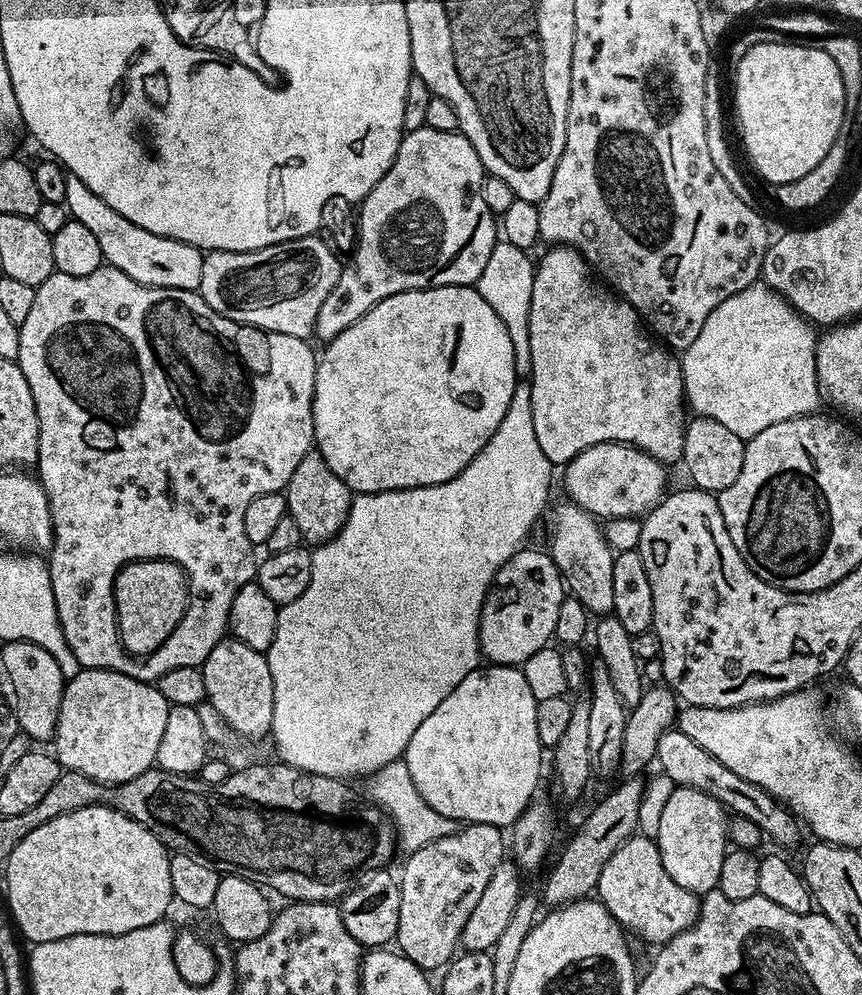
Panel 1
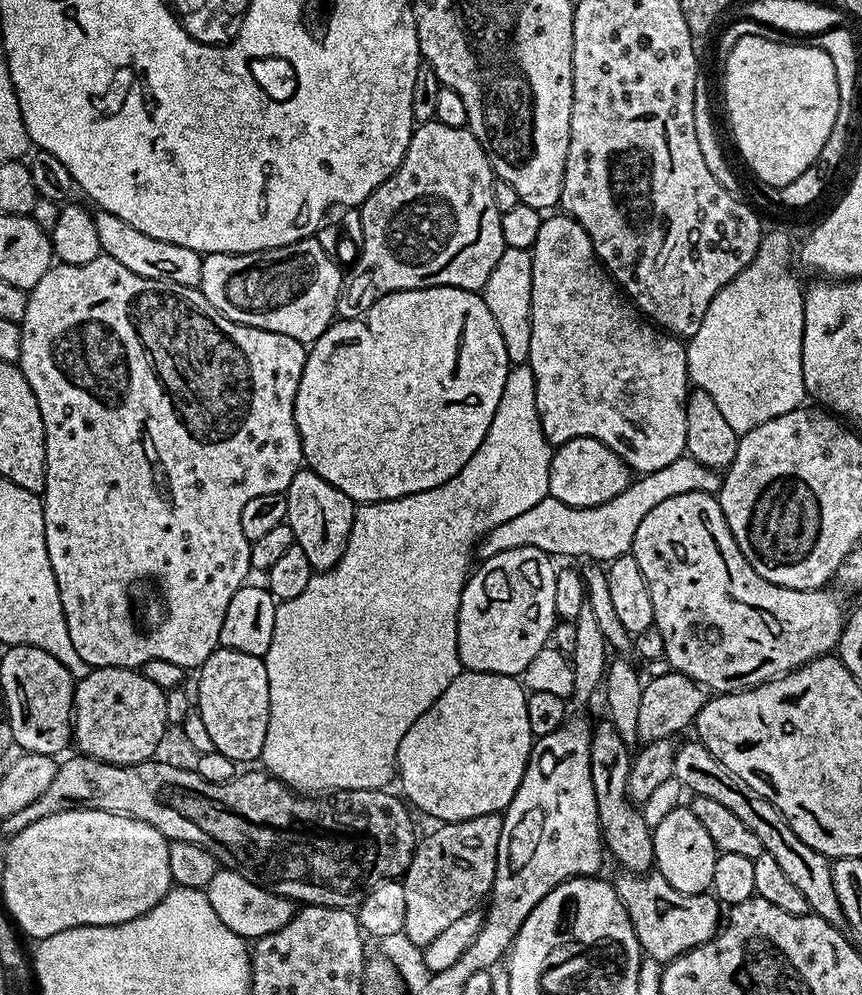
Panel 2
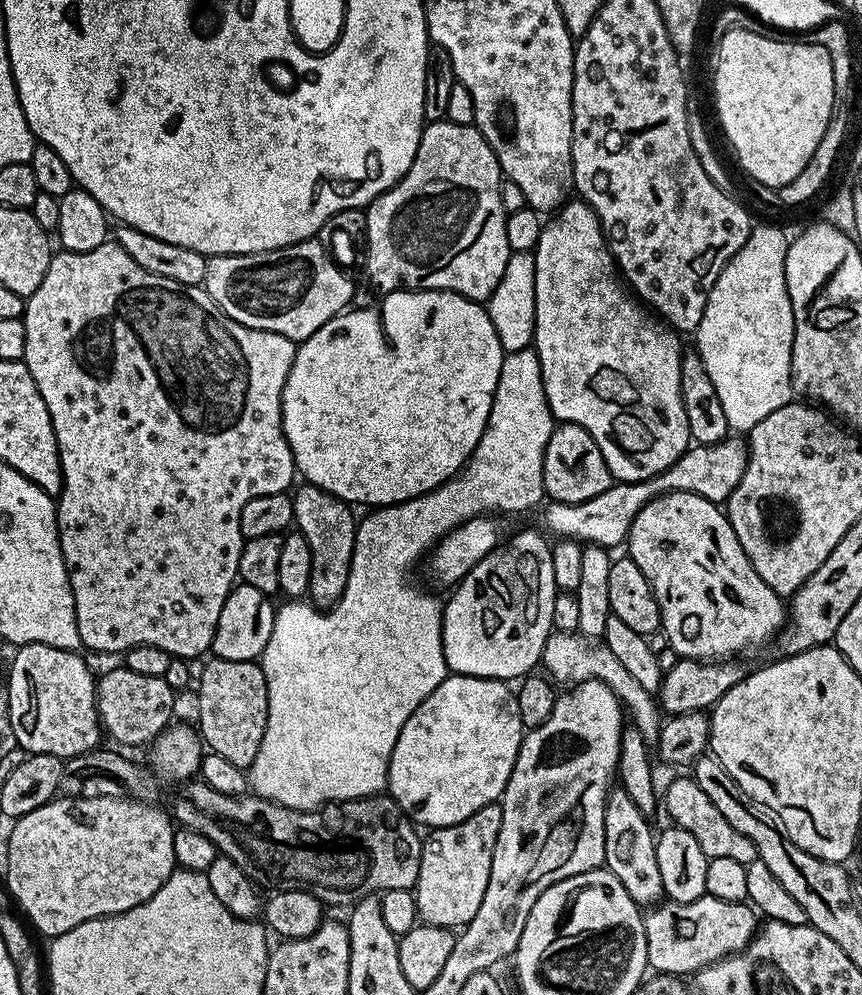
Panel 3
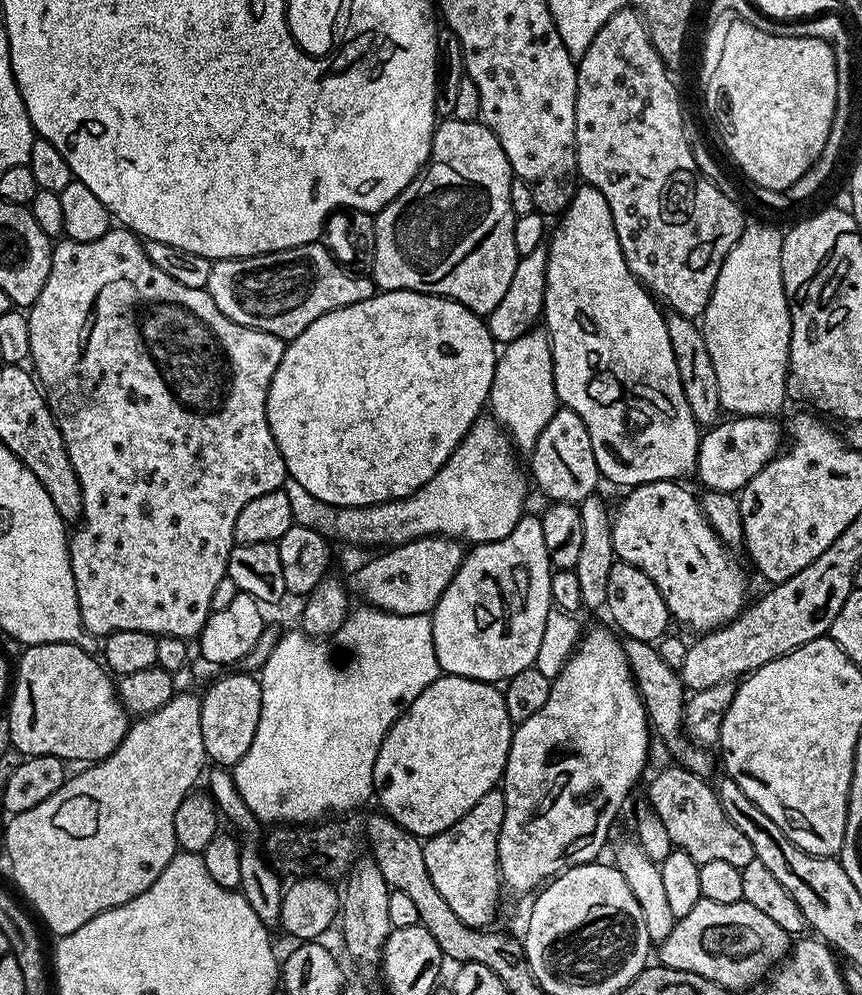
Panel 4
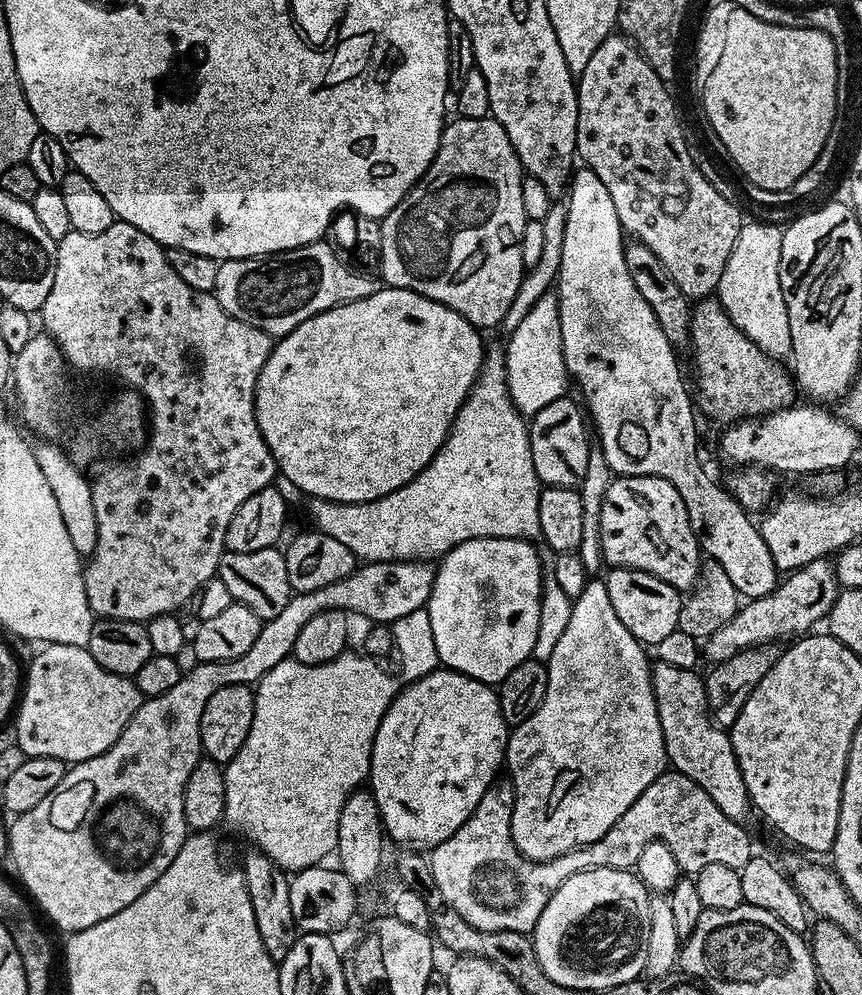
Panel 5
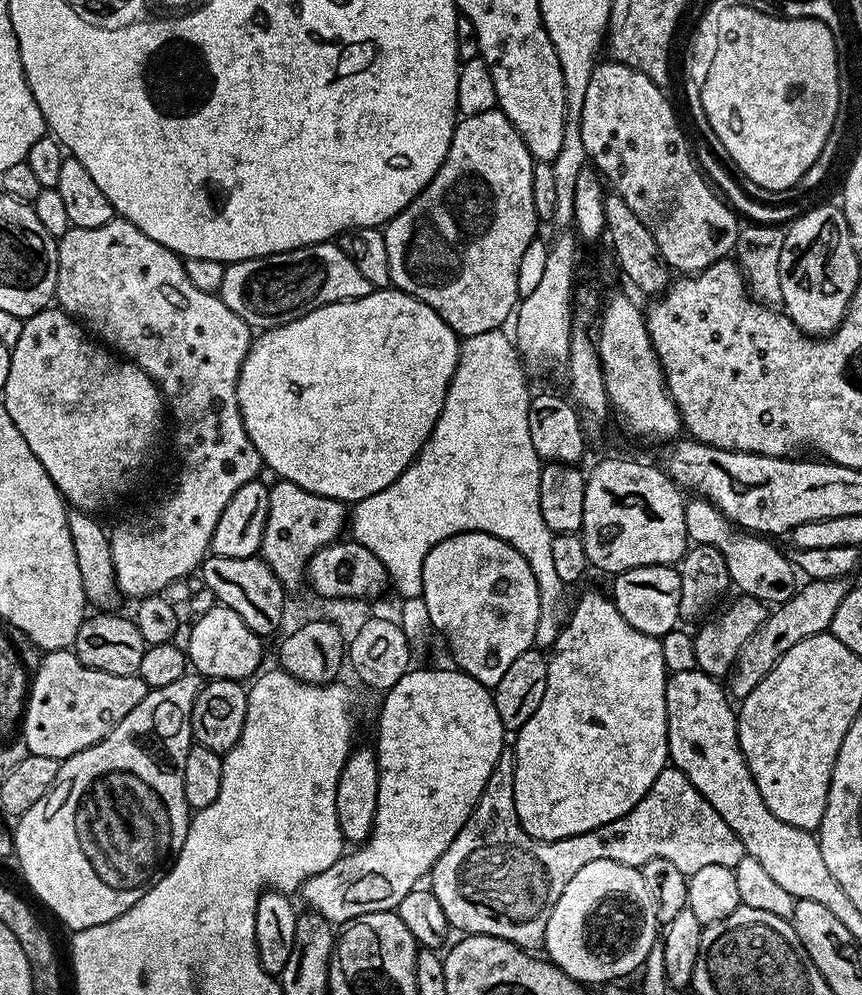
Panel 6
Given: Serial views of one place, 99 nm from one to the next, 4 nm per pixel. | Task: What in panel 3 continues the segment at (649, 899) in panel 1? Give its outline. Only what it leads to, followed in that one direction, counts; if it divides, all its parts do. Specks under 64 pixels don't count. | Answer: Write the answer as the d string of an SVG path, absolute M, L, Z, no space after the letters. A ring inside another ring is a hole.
M705 894L694 902L685 904L657 903L644 916L644 929L646 930L646 954L648 955L649 969L656 974L684 978L687 977L687 972L695 974L701 968L710 966L719 960L725 960L734 952L740 952L756 935L758 916L752 905L747 902L722 902L722 898L714 898Z

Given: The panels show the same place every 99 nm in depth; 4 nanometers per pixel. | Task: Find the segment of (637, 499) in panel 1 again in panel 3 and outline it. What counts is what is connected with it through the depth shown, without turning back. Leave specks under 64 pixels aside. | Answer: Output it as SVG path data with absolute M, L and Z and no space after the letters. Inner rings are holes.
M557 423L550 434L544 455L544 490L549 501L558 504L577 504L598 498L613 483L606 458L598 450L598 442L577 424Z

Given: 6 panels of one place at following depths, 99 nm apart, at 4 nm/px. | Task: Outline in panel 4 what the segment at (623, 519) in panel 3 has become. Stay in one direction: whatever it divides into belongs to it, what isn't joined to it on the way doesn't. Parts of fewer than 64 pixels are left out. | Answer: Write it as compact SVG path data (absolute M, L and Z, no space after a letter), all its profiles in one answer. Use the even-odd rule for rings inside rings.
M738 416L735 418L724 418L711 425L700 437L700 455L696 457L695 475L700 475L703 486L710 492L727 492L729 494L739 493L745 488L770 461L776 459L781 451L780 436L782 440L782 428L775 424L775 419L766 416Z

